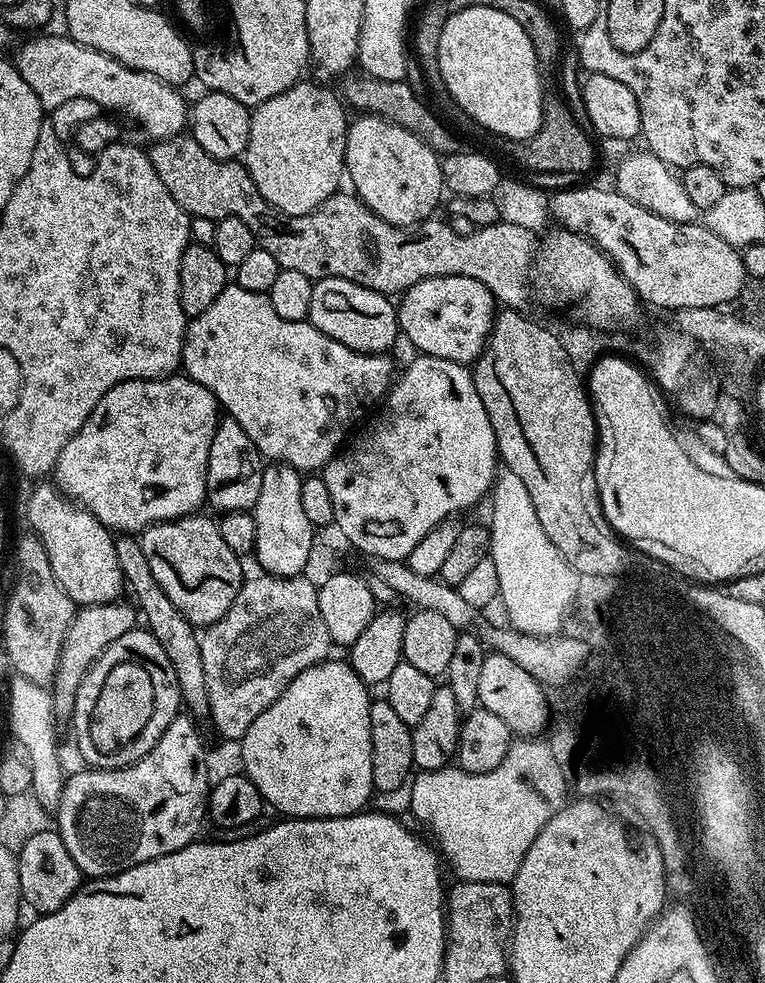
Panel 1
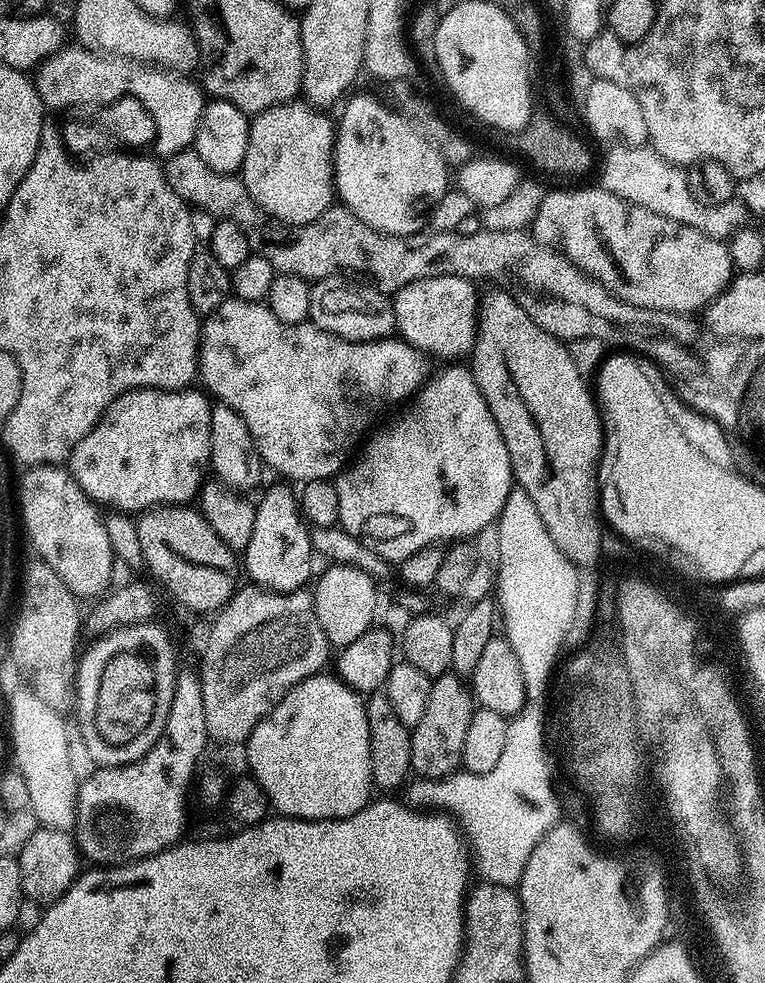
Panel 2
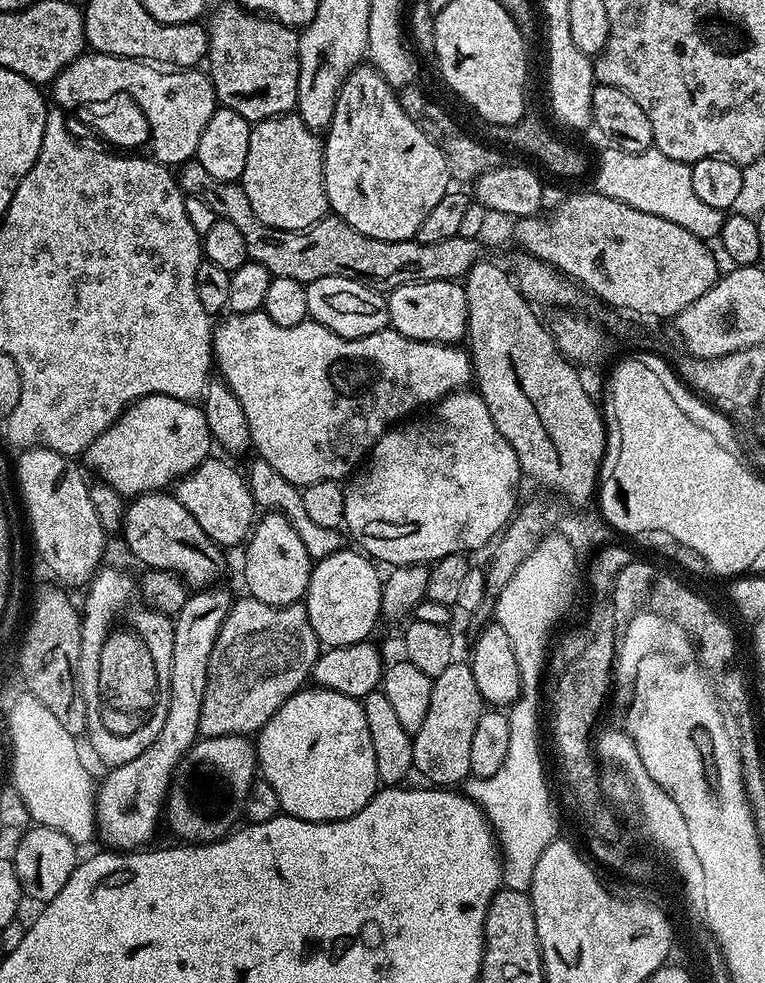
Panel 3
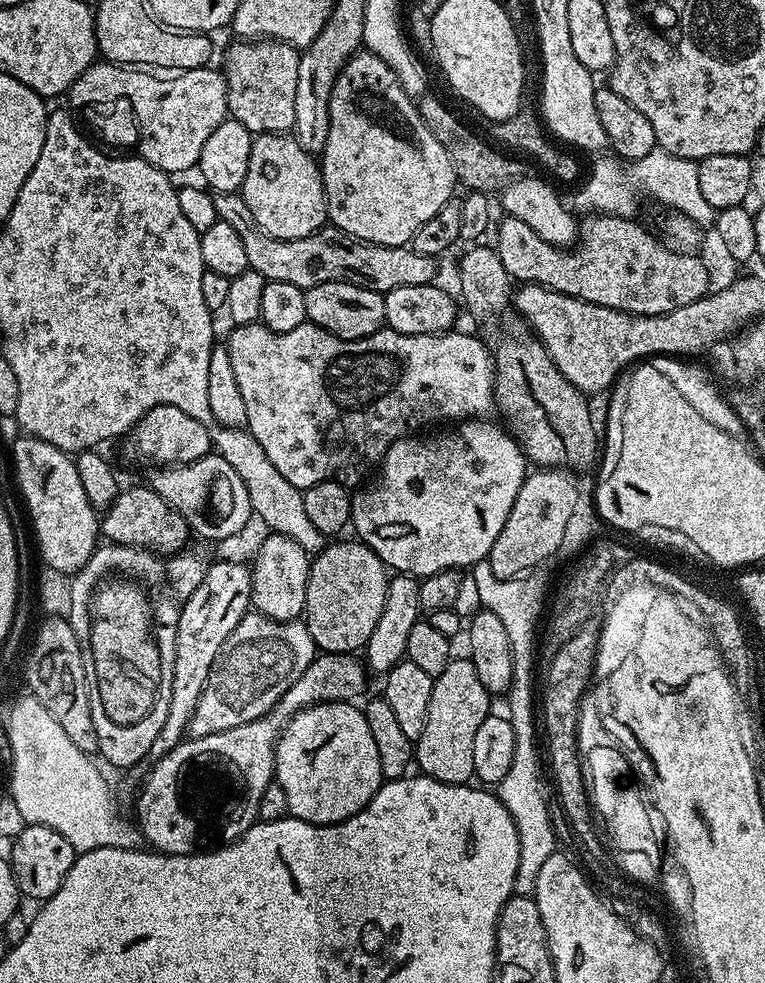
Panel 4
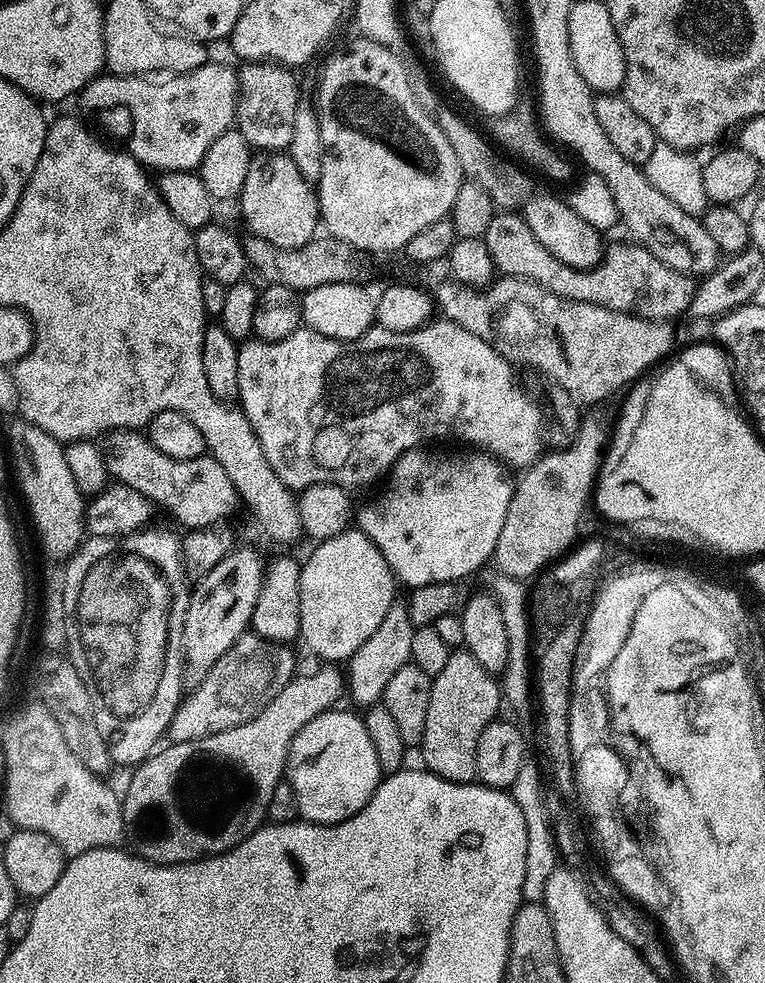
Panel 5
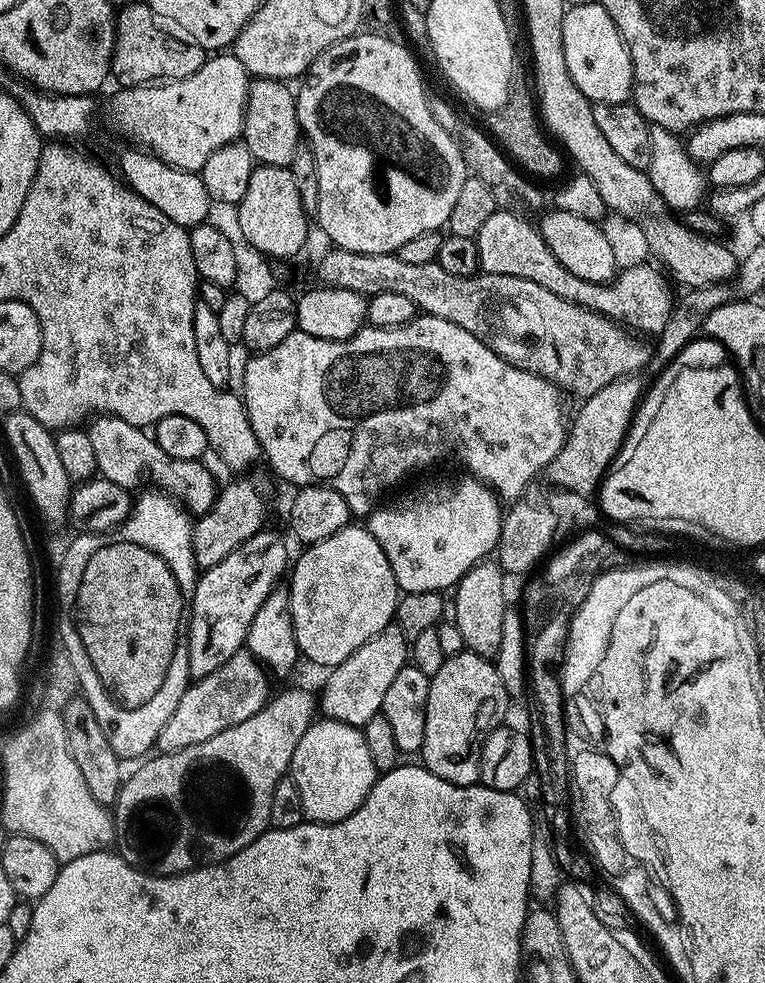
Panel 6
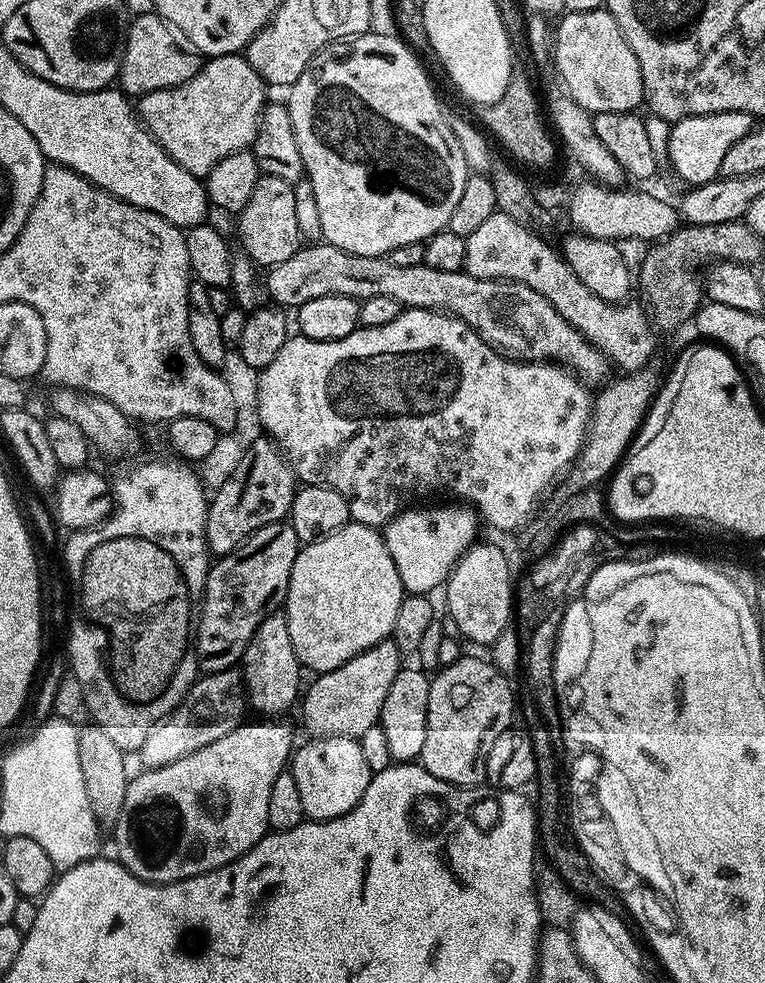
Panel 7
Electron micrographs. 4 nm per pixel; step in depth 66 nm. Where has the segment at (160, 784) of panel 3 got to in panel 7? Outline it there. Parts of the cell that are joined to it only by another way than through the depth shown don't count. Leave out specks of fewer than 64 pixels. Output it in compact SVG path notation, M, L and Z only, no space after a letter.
M271 524L250 534L250 538L209 567L194 637L196 663L201 673L221 672L241 663L254 630L258 630L270 609L279 609L288 596L290 570L294 570L294 558L301 547L291 524Z

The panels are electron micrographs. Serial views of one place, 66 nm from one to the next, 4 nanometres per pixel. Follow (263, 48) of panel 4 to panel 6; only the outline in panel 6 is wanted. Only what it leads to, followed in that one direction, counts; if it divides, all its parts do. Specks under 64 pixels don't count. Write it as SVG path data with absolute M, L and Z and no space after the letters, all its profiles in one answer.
M253 79L248 86L248 105L244 107L242 142L257 164L291 168L296 151L302 146L302 133L296 113L296 92L285 81Z

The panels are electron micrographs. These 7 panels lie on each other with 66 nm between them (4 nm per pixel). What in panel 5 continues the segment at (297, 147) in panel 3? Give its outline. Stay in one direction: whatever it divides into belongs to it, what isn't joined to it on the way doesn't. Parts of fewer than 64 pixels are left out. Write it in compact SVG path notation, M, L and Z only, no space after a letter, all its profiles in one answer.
M257 151L250 162L250 170L246 170L246 186L242 186L238 197L238 205L240 204L240 212L244 215L244 220L248 223L247 231L258 238L266 238L266 242L274 242L274 246L282 246L283 248L301 248L303 244L308 244L316 235L316 227L321 227L322 221L320 219L320 198L317 189L310 182L306 182L306 178L302 178L301 171L298 166L294 164L291 156L287 151L283 152L262 152Z

